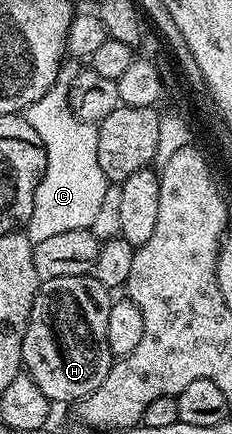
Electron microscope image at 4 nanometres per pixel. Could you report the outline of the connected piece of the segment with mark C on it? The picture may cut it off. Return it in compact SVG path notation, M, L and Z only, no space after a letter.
M62 62L51 89L23 112L23 118L39 133L41 144L45 146L45 172L35 189L33 212L27 224L27 234L33 244L59 233L92 228L105 207L105 194L111 190L103 169L99 169L97 127L75 117L69 107L69 86L75 81L78 70L76 62Z

